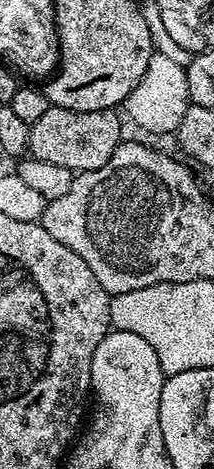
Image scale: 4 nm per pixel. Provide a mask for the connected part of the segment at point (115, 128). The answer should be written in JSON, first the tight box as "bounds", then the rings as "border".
{"bounds":[29,105,124,174],"border":[[[51,105],[48,111],[44,111],[42,118],[30,125],[29,156],[56,167],[68,167],[75,174],[96,171],[112,158],[113,152],[124,140],[123,118],[118,118],[116,114],[114,109],[72,111]]]}

